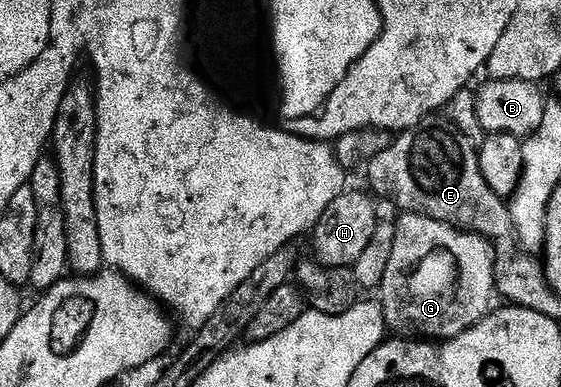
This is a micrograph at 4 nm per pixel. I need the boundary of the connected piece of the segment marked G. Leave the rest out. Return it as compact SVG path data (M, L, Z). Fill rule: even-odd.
M405 213L396 220L395 250L379 288L384 326L397 337L444 341L459 337L494 306L495 247L482 235L462 231L426 215Z

